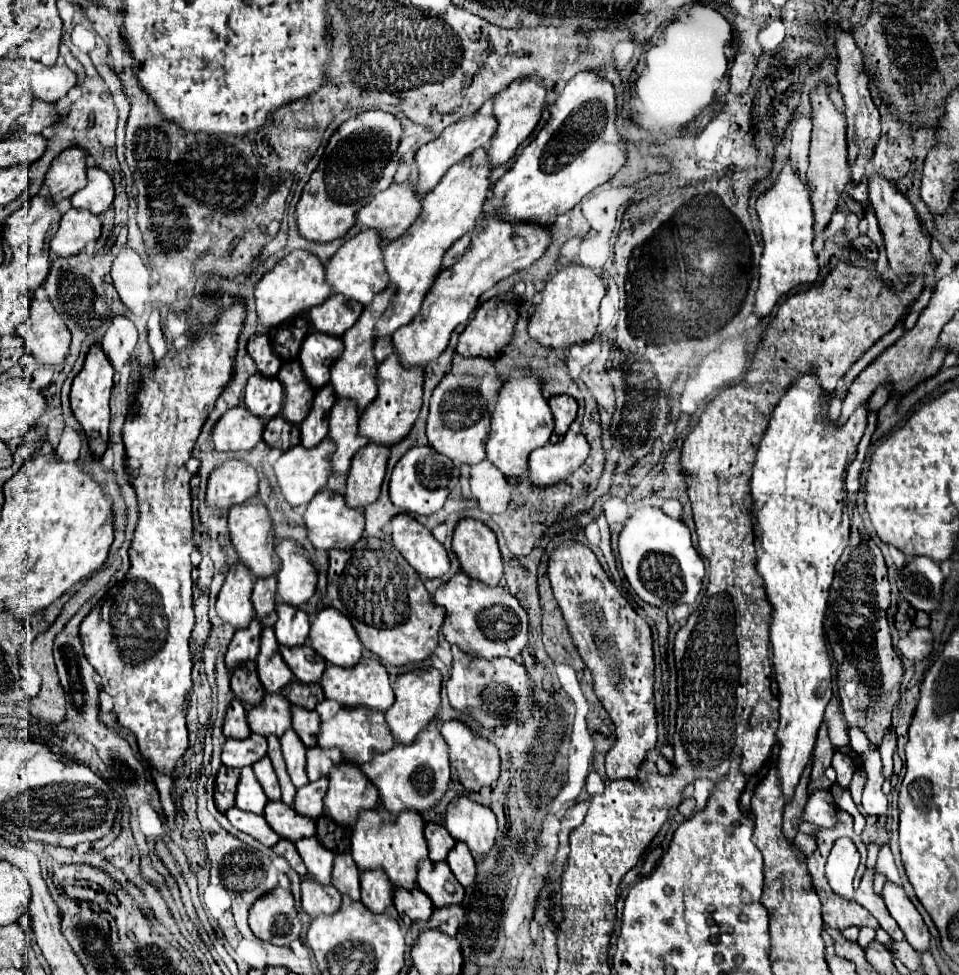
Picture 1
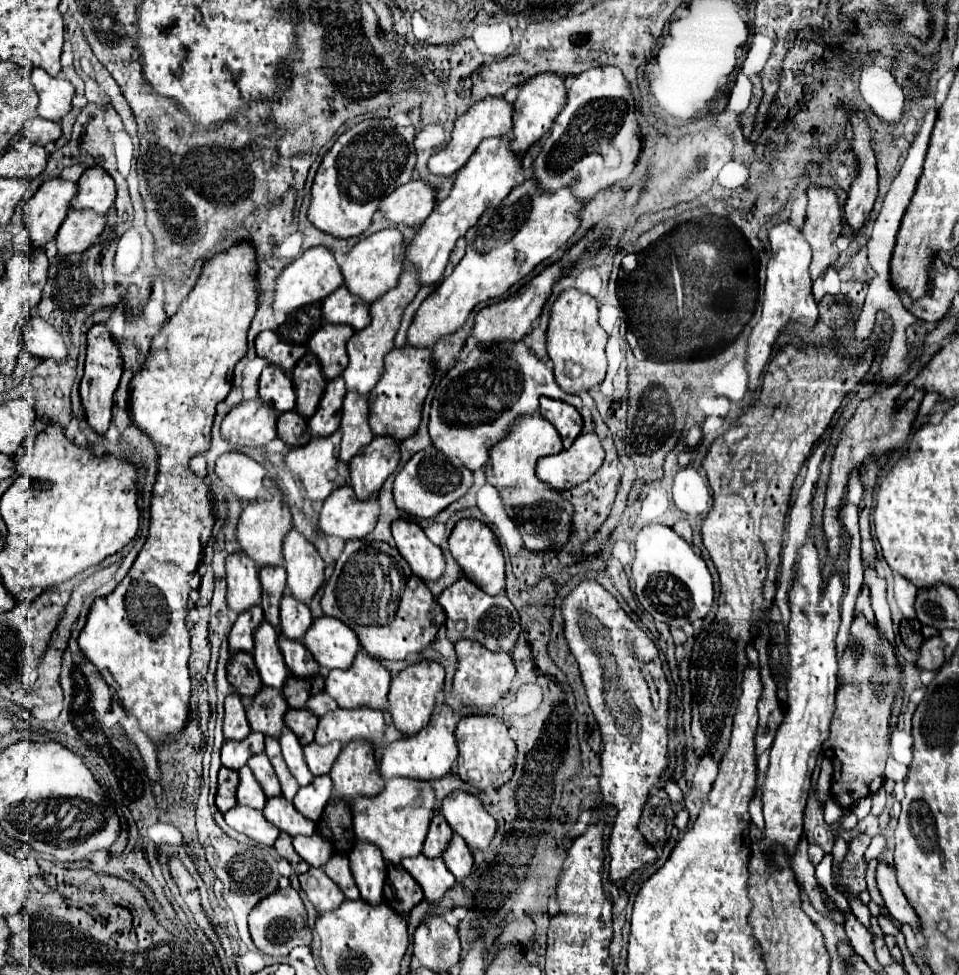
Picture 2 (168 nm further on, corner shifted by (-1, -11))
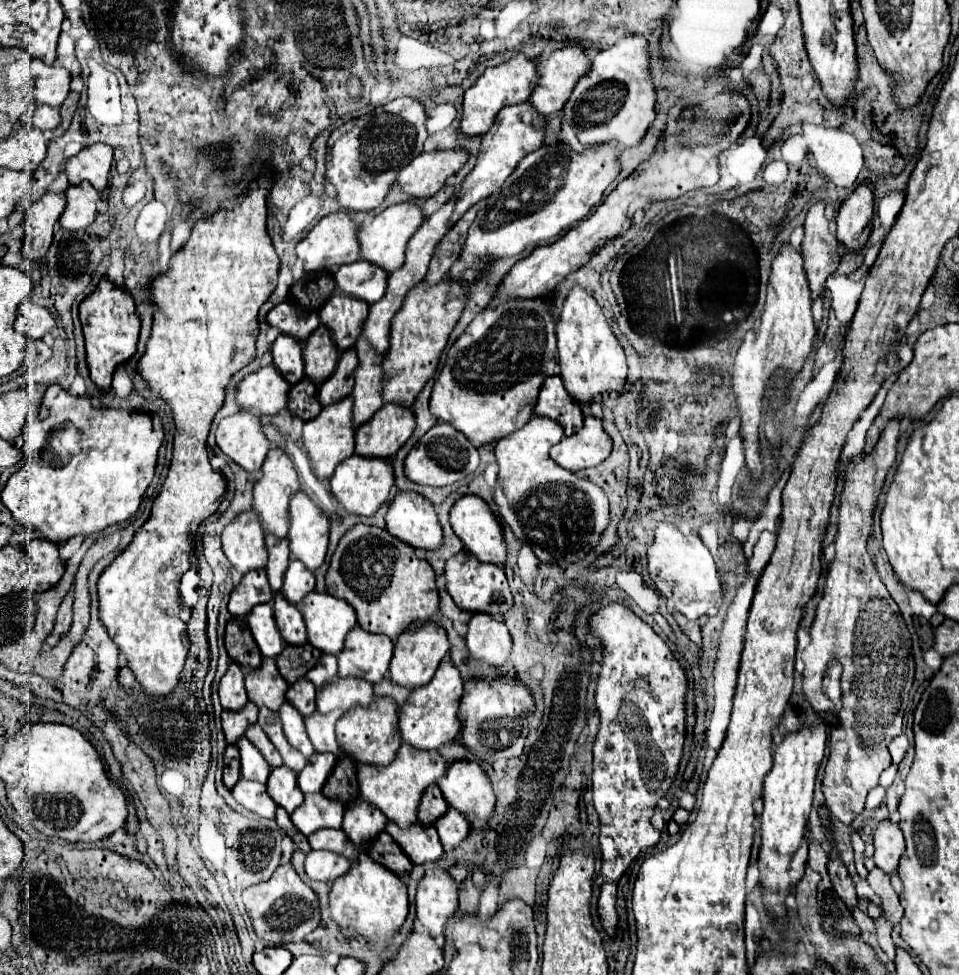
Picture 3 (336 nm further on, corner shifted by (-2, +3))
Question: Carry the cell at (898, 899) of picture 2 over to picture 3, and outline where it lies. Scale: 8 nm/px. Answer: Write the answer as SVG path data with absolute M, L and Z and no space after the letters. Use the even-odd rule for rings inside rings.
M891 819L881 821L873 833L873 845L875 845L875 853L873 853L875 865L885 873L897 871L901 853L905 849L905 841L899 825L893 823Z

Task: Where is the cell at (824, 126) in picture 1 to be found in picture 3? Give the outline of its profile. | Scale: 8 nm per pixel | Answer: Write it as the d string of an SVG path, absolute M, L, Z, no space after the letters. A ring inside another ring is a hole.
M815 203L805 219L805 239L801 245L803 269L811 287L813 299L825 293L825 281L835 273L839 265L841 245L831 231L831 223L825 217L825 203Z

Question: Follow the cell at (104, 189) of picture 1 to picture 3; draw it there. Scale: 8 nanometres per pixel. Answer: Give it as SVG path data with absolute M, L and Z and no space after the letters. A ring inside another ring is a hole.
M95 143L83 147L75 157L65 165L65 173L71 185L89 181L97 191L103 191L109 181L109 171L113 163L113 149L105 143Z

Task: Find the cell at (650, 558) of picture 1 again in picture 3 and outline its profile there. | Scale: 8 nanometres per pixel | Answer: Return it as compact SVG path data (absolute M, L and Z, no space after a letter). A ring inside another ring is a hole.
M659 523L655 529L655 541L649 547L649 575L667 601L691 621L703 617L721 599L721 583L713 555L695 533L683 535L671 523Z

